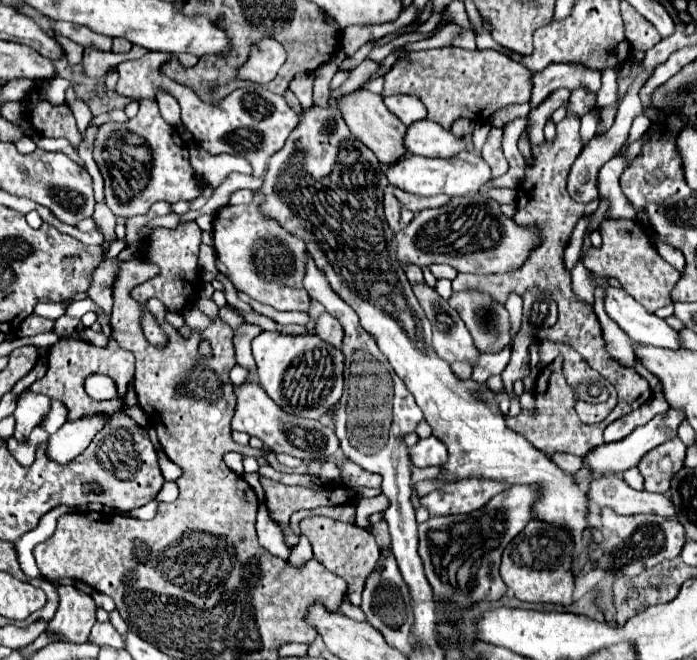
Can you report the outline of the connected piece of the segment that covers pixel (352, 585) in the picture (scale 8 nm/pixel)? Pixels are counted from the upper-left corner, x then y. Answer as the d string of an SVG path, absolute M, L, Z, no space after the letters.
M336 523L336 537L332 537L326 543L316 543L314 547L314 557L322 563L328 565L328 569L336 575L340 575L348 583L348 601L352 605L360 605L362 591L364 591L364 581L368 577L368 571L372 571L380 559L380 551L376 547L376 541L372 539L368 529L360 529L356 525L342 525Z

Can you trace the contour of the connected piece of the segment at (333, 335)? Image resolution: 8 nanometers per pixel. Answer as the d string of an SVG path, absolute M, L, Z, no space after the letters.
M322 313L322 315L316 319L316 329L314 329L314 333L316 333L322 341L330 343L332 347L336 347L336 349L342 347L342 325L340 325L332 315Z

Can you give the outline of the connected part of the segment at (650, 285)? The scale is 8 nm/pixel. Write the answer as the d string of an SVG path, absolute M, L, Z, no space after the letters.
M602 221L600 235L602 245L590 247L582 255L582 263L586 269L592 269L604 277L620 279L622 289L632 295L640 305L644 305L648 313L654 313L658 307L672 303L670 293L678 283L680 273L656 253L656 249L652 247L652 243L648 243L648 237L642 233L642 227L636 221Z

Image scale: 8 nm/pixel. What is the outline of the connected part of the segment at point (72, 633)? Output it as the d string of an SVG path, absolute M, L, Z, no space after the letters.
M60 585L58 595L60 605L46 631L60 631L66 641L84 643L96 621L96 605L92 597L74 585Z

